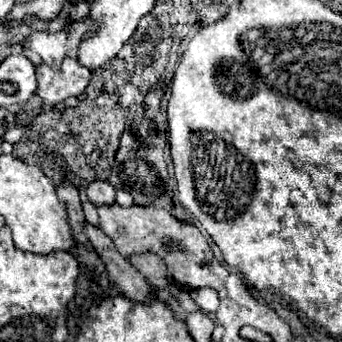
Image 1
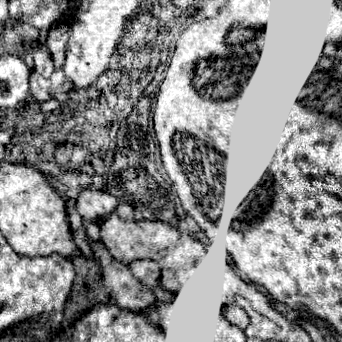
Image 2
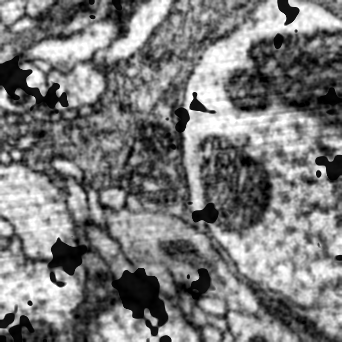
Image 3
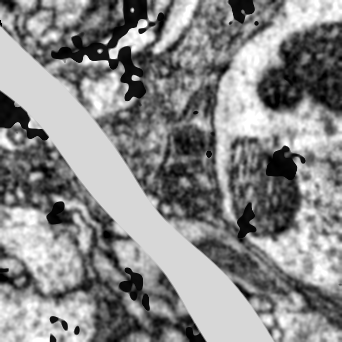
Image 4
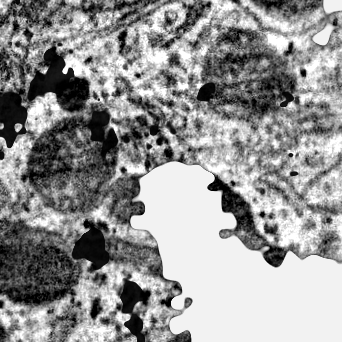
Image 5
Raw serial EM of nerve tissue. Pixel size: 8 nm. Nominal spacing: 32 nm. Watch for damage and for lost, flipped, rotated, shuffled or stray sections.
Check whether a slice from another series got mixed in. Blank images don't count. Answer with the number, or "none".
5

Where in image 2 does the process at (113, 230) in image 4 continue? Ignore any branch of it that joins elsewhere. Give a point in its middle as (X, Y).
(94, 204)

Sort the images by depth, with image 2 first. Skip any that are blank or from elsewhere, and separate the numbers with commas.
2, 1, 3, 4

